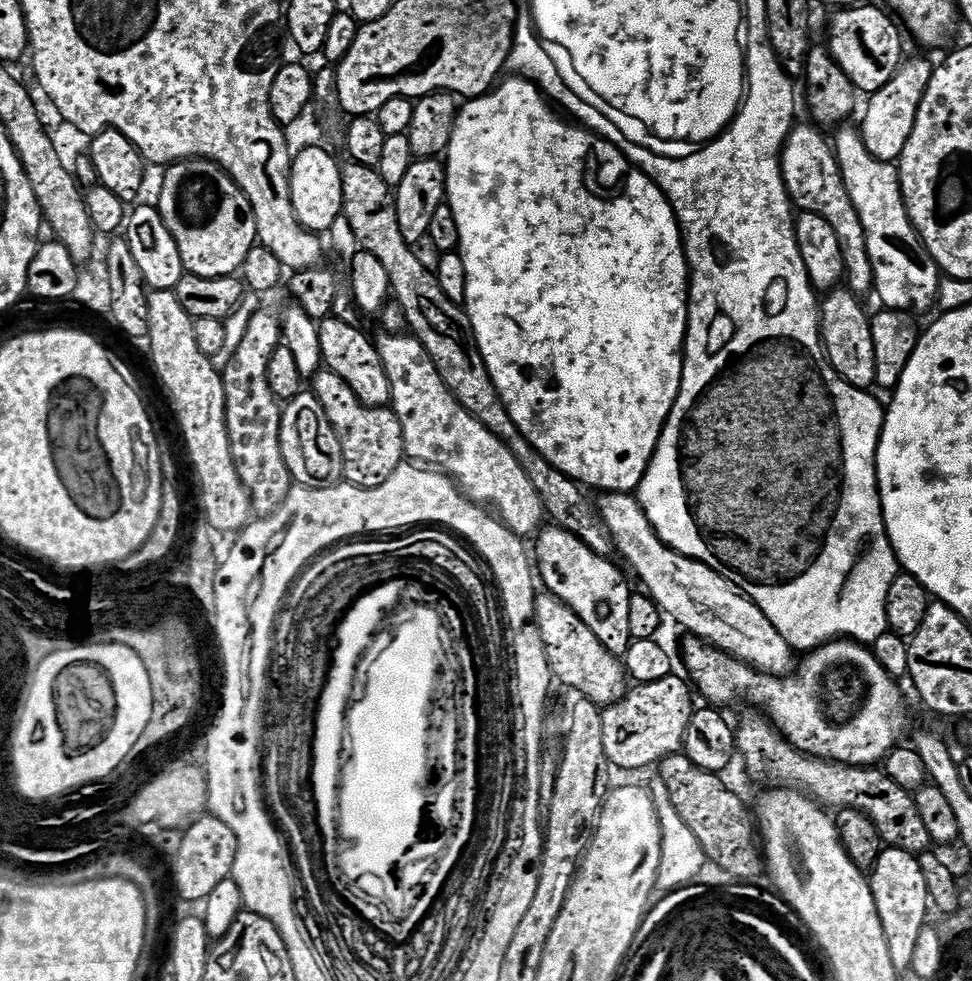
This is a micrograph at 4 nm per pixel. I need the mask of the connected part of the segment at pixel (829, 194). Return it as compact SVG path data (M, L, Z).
M796 126L789 132L780 153L780 177L784 180L788 199L800 212L813 212L830 222L831 229L838 236L838 246L842 250L846 287L848 291L855 292L857 297L864 298L867 292L873 291L874 285L872 263L866 250L862 224L848 197L833 145L824 141L822 133L815 132L820 130L812 128Z

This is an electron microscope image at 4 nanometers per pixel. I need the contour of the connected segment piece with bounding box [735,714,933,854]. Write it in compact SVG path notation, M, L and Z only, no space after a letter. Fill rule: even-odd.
M760 714L748 716L735 729L735 751L744 759L744 768L768 788L787 785L793 790L807 794L813 800L829 809L853 808L872 820L880 833L880 839L887 847L906 850L913 854L929 851L933 843L922 818L918 818L913 793L892 781L884 770L876 766L853 768L851 764L835 764L832 760L820 760L807 756L789 744L772 726L771 720ZM829 804L829 805L828 805ZM832 807L832 808L831 808Z

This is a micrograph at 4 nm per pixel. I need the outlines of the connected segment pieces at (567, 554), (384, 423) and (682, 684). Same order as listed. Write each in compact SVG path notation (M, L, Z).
M559 526L545 527L535 537L536 556L534 552L534 568L538 580L544 584L549 593L557 596L594 634L598 634L598 642L606 646L617 658L623 657L624 651L632 640L630 634L630 598L633 589L628 589L624 576L611 563L607 556L599 556L589 550L578 537Z
M320 370L311 377L310 383L311 391L321 403L325 417L341 443L343 479L359 488L382 486L382 482L386 482L386 478L390 478L390 474L394 474L394 470L398 470L398 466L406 460L402 426L396 413L388 406L369 408L333 372Z
M673 674L649 684L636 684L633 692L631 689L624 699L607 705L601 711L606 758L613 769L627 766L628 748L638 759L645 760L652 766L659 765L661 760L683 749L684 736L690 726L694 705L689 681L679 675Z

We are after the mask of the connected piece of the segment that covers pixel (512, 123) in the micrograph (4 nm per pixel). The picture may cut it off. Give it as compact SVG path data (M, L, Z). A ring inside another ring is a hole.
M501 79L488 95L469 99L465 103L468 105L457 111L446 149L444 187L446 203L457 223L458 255L464 267L462 307L468 314L467 327L510 418L519 426L521 434L528 437L532 447L581 486L601 488L599 491L604 494L632 494L639 489L646 474L682 382L690 273L680 224L664 191L641 168L635 168L615 145L583 126L567 119L559 120L544 93L531 80L512 79Z

